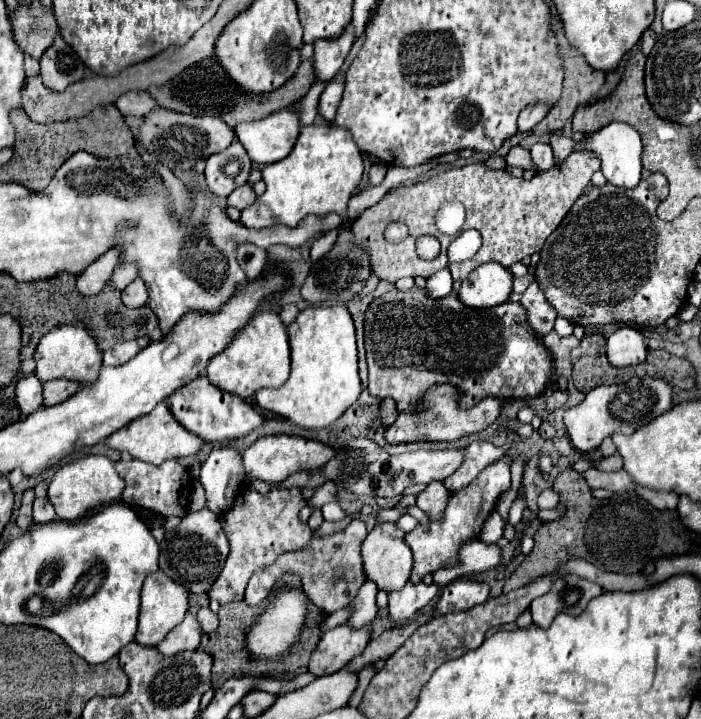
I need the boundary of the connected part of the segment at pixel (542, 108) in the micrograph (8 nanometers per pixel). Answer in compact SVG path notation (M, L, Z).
M534 102L534 104L528 104L522 112L520 112L520 118L518 118L518 130L520 132L528 132L532 130L550 110L550 104L548 102Z

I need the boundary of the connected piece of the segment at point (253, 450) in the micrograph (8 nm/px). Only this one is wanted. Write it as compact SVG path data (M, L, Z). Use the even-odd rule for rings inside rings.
M274 434L274 436L258 438L248 450L244 450L242 462L244 462L246 472L252 478L258 478L266 484L280 484L296 472L322 468L334 454L336 454L336 448L332 448L328 444L322 444L322 442L316 442L316 440L306 440L306 438L300 438L300 436Z

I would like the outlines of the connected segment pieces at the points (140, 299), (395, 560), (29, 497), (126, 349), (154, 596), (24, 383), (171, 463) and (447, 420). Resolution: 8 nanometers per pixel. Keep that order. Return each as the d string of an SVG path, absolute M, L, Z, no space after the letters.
M136 278L134 282L130 282L124 292L122 292L122 302L128 306L128 308L138 308L138 306L144 306L148 302L148 290L146 290L146 284Z
M380 522L374 526L374 530L368 534L368 538L362 544L362 558L364 558L364 570L368 580L376 582L380 590L394 592L398 588L404 588L406 580L412 572L412 550L408 544L404 544L404 532L396 528L394 522Z
M26 490L24 496L22 496L22 506L20 506L20 512L18 512L18 520L16 520L16 524L22 530L28 530L30 524L32 524L32 502L34 502L34 490Z
M136 340L118 342L114 348L104 352L104 366L120 366L120 364L132 360L138 352L140 352L140 348L138 348Z
M160 570L148 574L140 594L140 618L138 618L138 632L134 636L134 642L138 642L140 646L158 646L166 638L166 634L184 620L186 610L188 610L186 588L180 588L180 584L168 580L168 576L164 576L164 572Z
M36 376L20 378L16 384L16 402L22 416L42 408L42 382Z
M128 458L116 462L116 472L124 478L126 488L122 492L122 500L132 506L142 506L154 510L162 516L186 516L188 514L188 496L190 496L190 474L178 460L166 460L160 466Z
M450 384L432 386L426 392L424 400L422 400L422 408L416 414L412 414L412 412L400 412L398 420L386 430L386 438L388 438L390 444L422 442L422 440L452 442L452 440L458 440L462 436L476 434L476 432L484 430L486 426L490 426L498 418L500 406L502 406L502 400L498 400L498 398L486 398L486 400L480 400L470 410L460 410L458 408L458 390L454 386L450 386Z

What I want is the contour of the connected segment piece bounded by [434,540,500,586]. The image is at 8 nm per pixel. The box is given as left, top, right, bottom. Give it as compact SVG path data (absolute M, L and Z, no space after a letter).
M476 540L476 544L464 544L464 548L460 548L460 564L456 564L456 568L440 568L440 572L434 572L434 582L446 586L456 578L480 574L496 568L498 564L500 564L498 546Z

